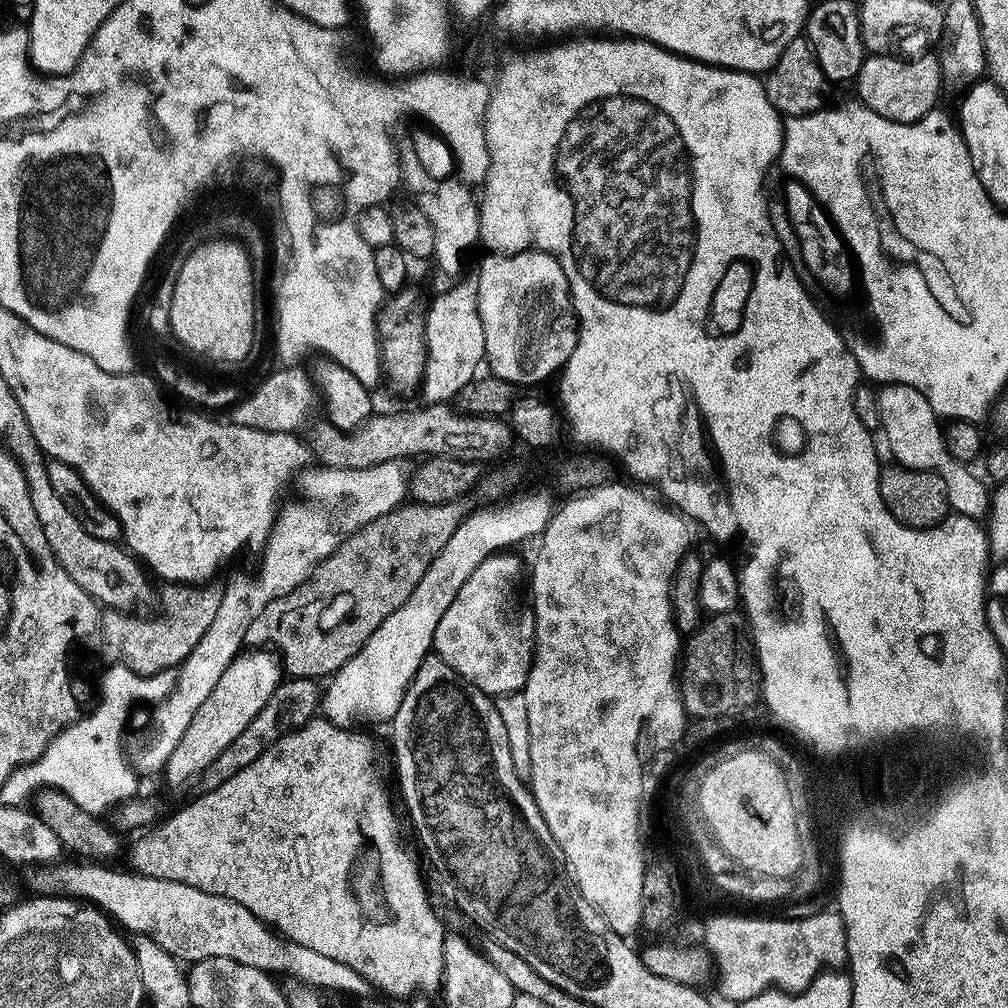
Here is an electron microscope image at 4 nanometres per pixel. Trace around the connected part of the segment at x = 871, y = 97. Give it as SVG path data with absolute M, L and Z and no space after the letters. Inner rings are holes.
M872 54L865 59L858 77L859 103L895 124L917 124L941 107L940 91L946 88L941 61L935 56L921 60L895 60L892 54Z

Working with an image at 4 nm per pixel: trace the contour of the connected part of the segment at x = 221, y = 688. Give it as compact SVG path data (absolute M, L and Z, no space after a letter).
M248 650L239 656L226 670L210 698L194 714L185 737L170 758L166 769L169 786L184 788L191 780L192 783L199 781L200 775L220 757L222 750L246 734L250 722L254 722L254 718L266 710L266 702L274 698L285 676L281 657L275 651Z

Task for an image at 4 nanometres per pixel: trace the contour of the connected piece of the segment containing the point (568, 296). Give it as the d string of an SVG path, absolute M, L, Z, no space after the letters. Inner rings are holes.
M521 252L516 254L516 262L520 266L520 270L526 274L526 282L522 282L518 286L518 296L494 296L494 286L500 286L496 284L498 278L496 278L496 264L498 264L498 254L488 254L485 255L485 260L481 262L480 267L478 267L478 273L480 275L480 285L478 286L478 300L477 305L480 308L482 326L485 328L485 338L486 338L486 348L485 354L487 356L486 364L490 370L491 375L498 379L505 380L510 384L515 384L517 386L523 386L523 384L544 384L552 375L555 377L557 374L563 373L564 367L570 362L570 358L574 354L576 347L580 345L580 317L576 314L576 307L572 301L572 291L568 285L568 280L565 278L564 273L560 271L558 267L558 261L556 261L550 253L548 252L530 252L530 258L528 258L528 252Z

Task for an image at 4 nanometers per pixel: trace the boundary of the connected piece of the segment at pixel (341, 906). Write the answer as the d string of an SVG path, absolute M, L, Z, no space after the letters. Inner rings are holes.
M327 718L311 720L295 732L287 733L273 748L266 750L266 754L262 754L262 758L258 758L254 766L246 766L242 774L234 774L234 778L218 786L218 790L197 795L198 798L193 804L186 805L181 812L174 813L164 825L161 823L144 834L149 836L141 835L141 840L132 848L130 868L133 873L141 876L194 886L194 890L202 890L206 894L240 903L261 923L279 933L284 940L314 950L325 958L332 958L335 962L356 970L368 979L376 990L381 993L384 991L388 996L412 998L417 993L439 993L445 983L444 924L436 917L436 912L428 901L428 892L424 889L424 880L420 877L420 868L416 865L415 858L400 845L400 824L396 821L396 812L392 809L388 788L380 777L379 766L376 765L376 744L362 733L360 730L336 728Z

